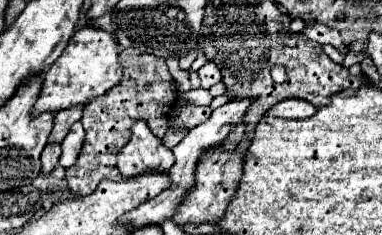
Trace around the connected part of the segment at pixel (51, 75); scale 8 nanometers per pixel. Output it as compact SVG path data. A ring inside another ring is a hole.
M82 27L78 29L64 53L56 59L56 63L44 73L42 93L32 107L32 115L42 115L44 111L58 113L62 109L70 109L74 105L86 105L96 97L110 91L122 79L122 67L118 63L118 41L104 29Z

